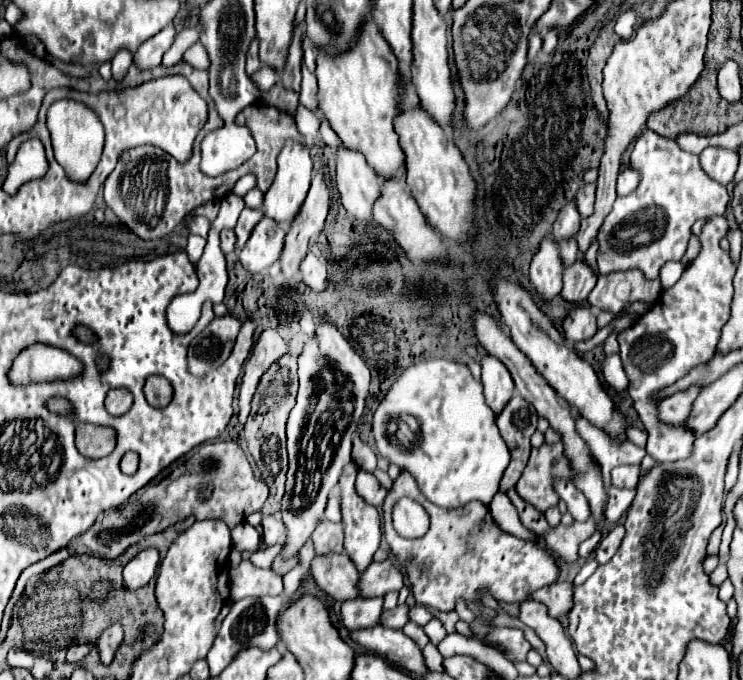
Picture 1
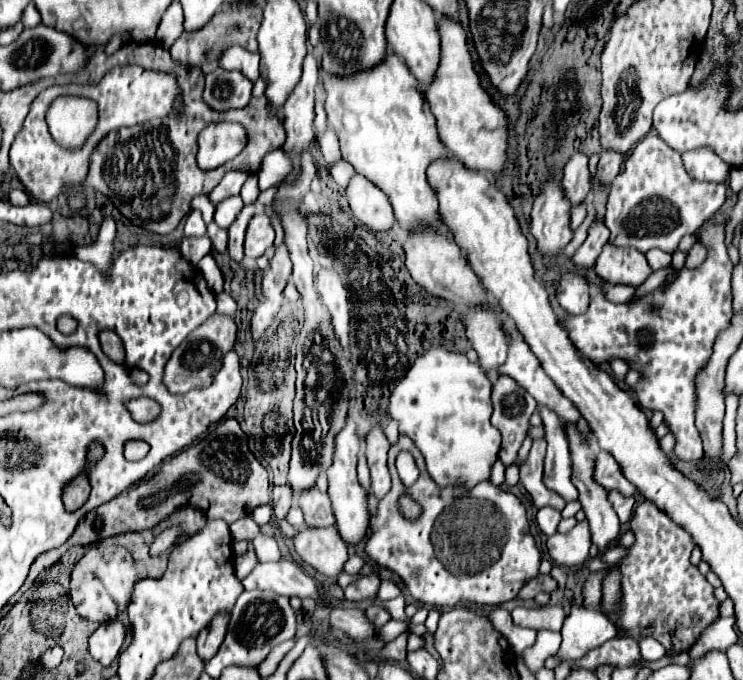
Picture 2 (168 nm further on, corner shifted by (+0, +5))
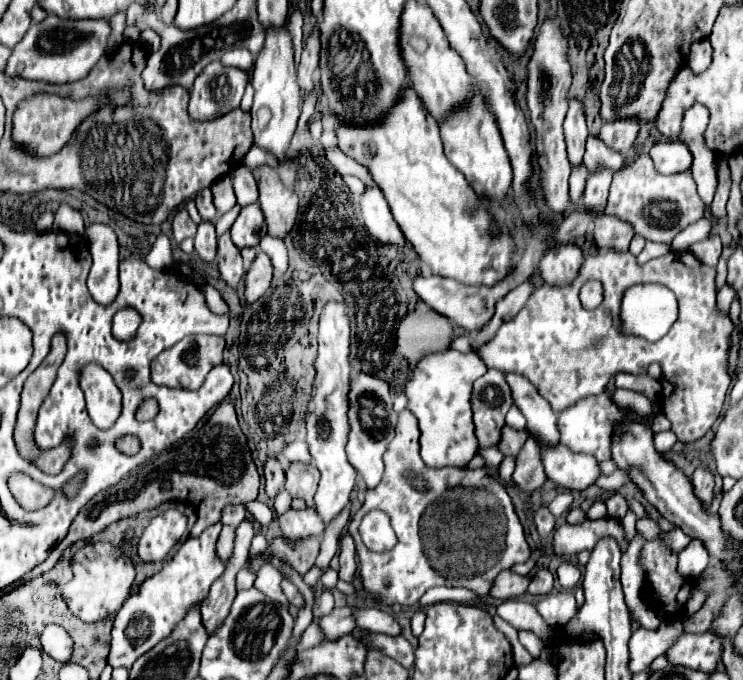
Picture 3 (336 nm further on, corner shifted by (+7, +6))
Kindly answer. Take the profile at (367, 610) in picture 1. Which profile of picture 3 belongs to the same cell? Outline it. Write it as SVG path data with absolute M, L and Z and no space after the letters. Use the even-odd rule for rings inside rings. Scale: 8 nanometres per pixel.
M350 536L342 540L342 552L340 552L340 580L352 582L356 576L356 558L354 558L354 542Z

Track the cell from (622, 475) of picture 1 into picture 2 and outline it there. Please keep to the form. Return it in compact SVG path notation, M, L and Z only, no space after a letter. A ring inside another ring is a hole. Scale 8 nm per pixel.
M599 451L595 457L595 481L601 487L607 487L607 491L617 489L617 491L621 491L621 495L627 495L627 497L631 497L637 491L635 485L631 485L623 477L619 463L615 463L615 459L611 455L607 455L607 451Z

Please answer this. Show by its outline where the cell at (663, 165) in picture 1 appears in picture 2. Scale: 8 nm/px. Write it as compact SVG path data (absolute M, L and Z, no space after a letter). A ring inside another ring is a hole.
M649 133L627 155L621 173L613 179L605 225L611 231L611 243L617 247L635 247L641 253L657 247L673 253L683 235L697 231L725 203L725 183L703 183L683 171L681 155L663 139Z

